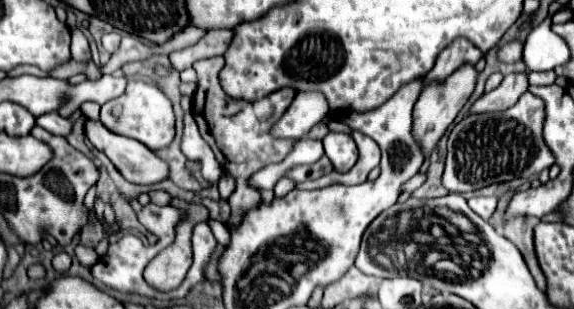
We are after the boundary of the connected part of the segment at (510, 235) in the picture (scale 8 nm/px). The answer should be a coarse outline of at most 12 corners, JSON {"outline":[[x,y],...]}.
{"outline":[[515,217],[505,223],[503,235],[521,251],[537,287],[547,279],[537,263],[533,229],[537,217]]}

